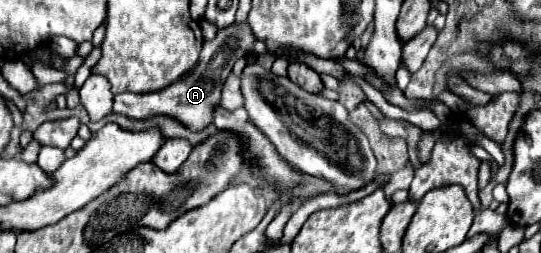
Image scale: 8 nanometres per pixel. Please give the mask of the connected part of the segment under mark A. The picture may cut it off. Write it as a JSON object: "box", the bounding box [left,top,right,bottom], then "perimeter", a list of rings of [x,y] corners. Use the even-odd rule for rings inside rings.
{"box":[112,21,256,131],"perimeter":[[[246,21],[244,23],[234,23],[230,29],[218,29],[212,43],[204,45],[204,49],[200,53],[200,59],[198,59],[198,65],[190,73],[186,73],[184,77],[180,77],[178,81],[158,92],[117,94],[113,100],[112,111],[114,113],[124,113],[124,115],[134,117],[134,119],[144,119],[144,117],[150,117],[150,115],[164,113],[164,115],[176,117],[186,127],[190,127],[194,131],[200,131],[200,129],[204,129],[206,125],[212,123],[212,111],[220,101],[220,89],[222,89],[226,77],[230,75],[232,65],[236,63],[236,59],[246,57],[248,51],[254,47],[254,43],[256,43],[256,37],[254,37],[254,33],[250,33],[250,25],[246,25]]]}

